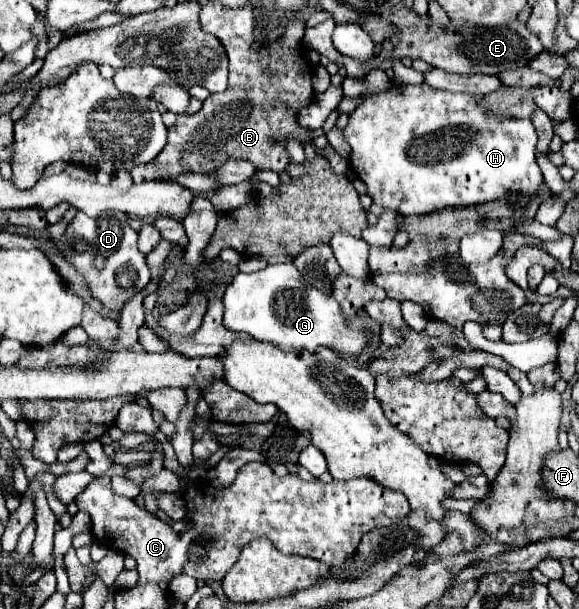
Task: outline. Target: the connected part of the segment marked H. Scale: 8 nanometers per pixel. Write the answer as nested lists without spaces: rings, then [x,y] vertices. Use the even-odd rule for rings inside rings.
[[[417,83],[417,85],[393,85],[391,89],[377,93],[373,97],[367,97],[349,117],[349,123],[345,127],[345,139],[351,145],[351,167],[355,169],[357,177],[367,185],[369,195],[373,197],[373,203],[383,205],[387,209],[393,209],[401,215],[423,215],[423,213],[431,213],[431,211],[439,211],[445,207],[467,207],[467,205],[477,205],[477,203],[487,203],[487,201],[495,201],[505,197],[511,191],[519,191],[519,193],[527,193],[527,195],[537,195],[539,187],[543,185],[543,175],[541,169],[535,161],[535,143],[537,143],[537,135],[535,135],[535,127],[531,123],[531,119],[503,119],[493,115],[483,103],[479,95],[465,95],[465,93],[451,93],[451,91],[443,91],[443,89],[435,89],[431,85],[425,83]]]

